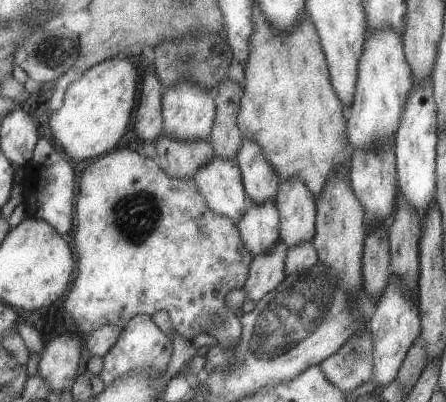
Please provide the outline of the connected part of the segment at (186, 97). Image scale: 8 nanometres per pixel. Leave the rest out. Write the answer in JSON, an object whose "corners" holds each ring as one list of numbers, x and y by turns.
{"corners":[[175,83,171,87,161,89,161,113,162,131,175,141,195,141,195,139,208,139,213,117,214,108,214,89,205,89,195,83]]}

